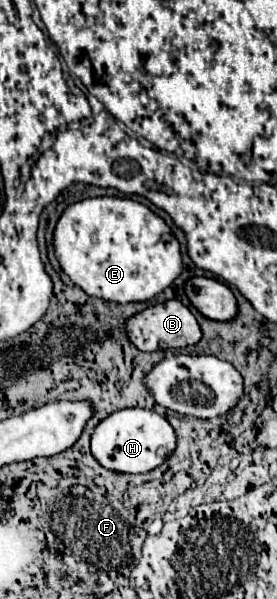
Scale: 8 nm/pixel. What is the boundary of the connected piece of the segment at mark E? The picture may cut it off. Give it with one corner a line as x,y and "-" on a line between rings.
95,197
67,207
55,227
55,255
87,295
113,303
149,301
183,273
181,247
169,225
149,207
123,197

